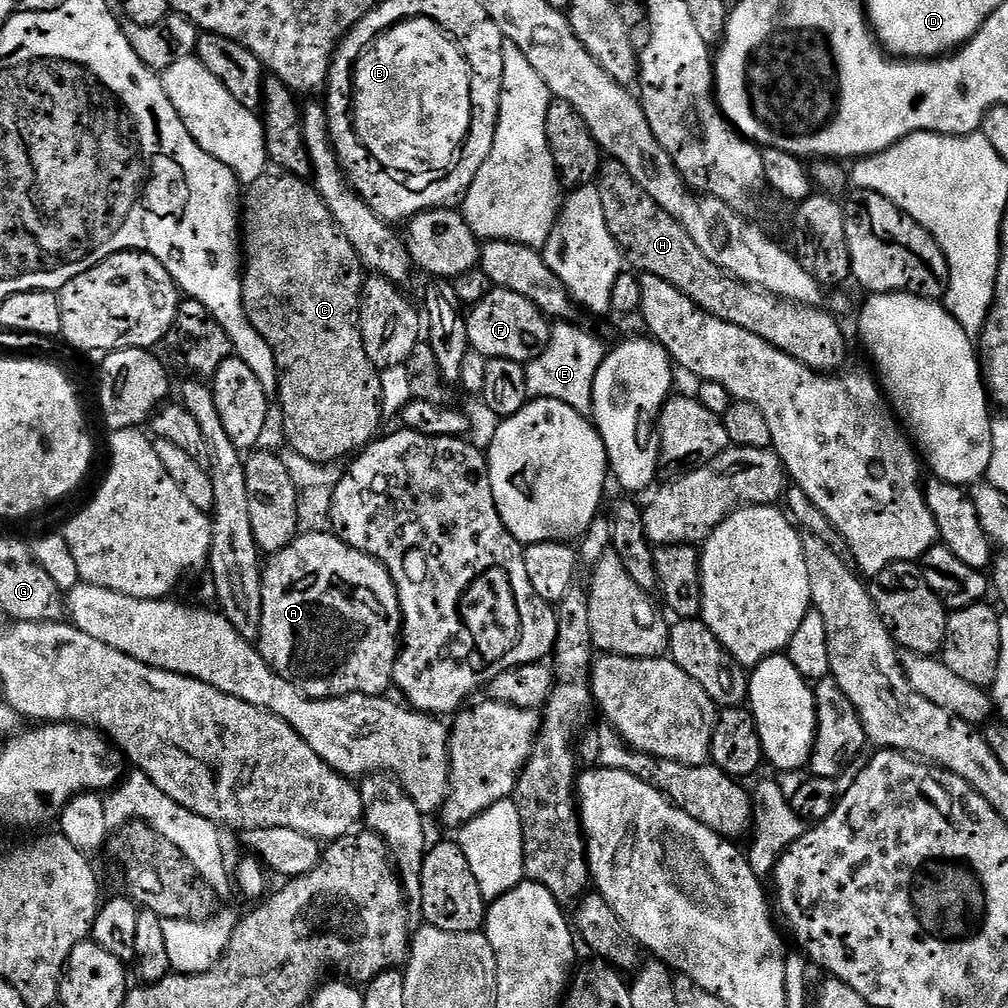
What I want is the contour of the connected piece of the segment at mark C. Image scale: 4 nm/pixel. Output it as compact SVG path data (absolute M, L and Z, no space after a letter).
M265 170L262 178L247 185L242 196L242 302L244 312L248 315L248 320L254 326L254 330L258 330L258 334L262 334L262 338L276 356L276 371L279 373L280 412L284 415L284 432L288 435L287 447L302 454L302 457L308 458L312 463L335 464L343 461L343 456L347 452L359 453L378 436L376 427L382 422L381 394L378 391L380 372L368 359L358 323L360 298L364 294L365 279L366 269L360 263L354 246L350 246L350 242L341 234L336 219L324 205L316 188L312 187L307 179L296 176L293 172Z

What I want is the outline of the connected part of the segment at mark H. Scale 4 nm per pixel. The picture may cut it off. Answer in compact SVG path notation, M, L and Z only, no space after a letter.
M605 159L600 167L596 169L594 183L598 190L598 198L602 200L602 210L606 226L610 234L616 240L616 245L620 247L621 253L633 264L633 269L641 268L641 273L649 276L657 276L670 286L674 286L683 294L698 305L706 314L714 314L714 318L722 318L722 322L730 322L739 328L750 330L750 334L758 334L770 346L790 354L804 368L809 368L811 372L817 374L836 374L845 367L844 359L848 356L848 340L844 337L844 332L840 329L841 321L833 313L821 310L811 304L794 304L790 300L779 300L777 296L772 296L768 292L762 292L759 288L752 288L748 284L743 284L741 280L736 280L732 276L726 276L722 269L714 266L698 246L689 238L682 226L670 214L666 214L657 204L652 201L644 191L628 177L628 171L616 160Z

